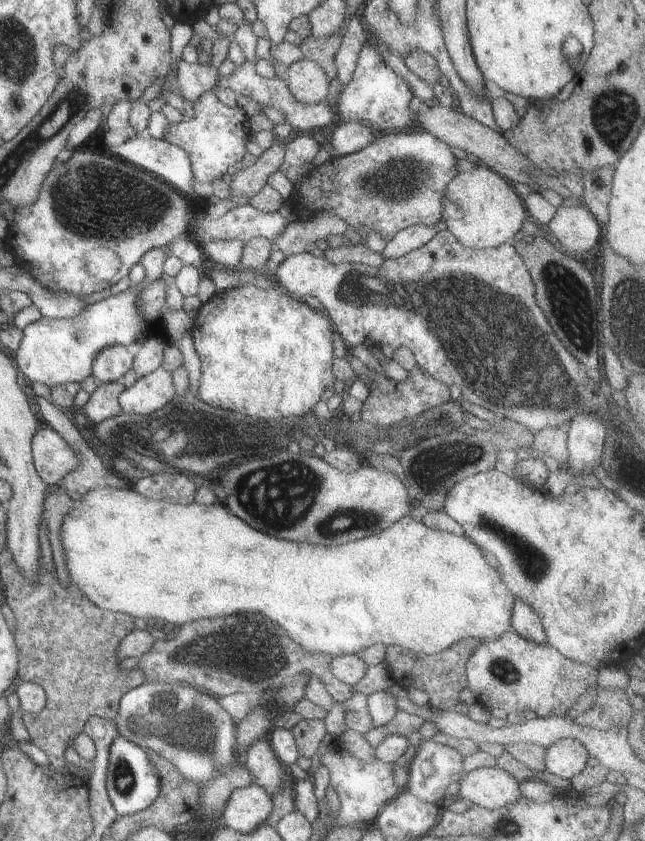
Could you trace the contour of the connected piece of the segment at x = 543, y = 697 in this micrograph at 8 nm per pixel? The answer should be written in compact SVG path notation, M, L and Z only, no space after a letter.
M514 630L506 631L497 641L479 644L467 660L466 678L468 687L474 692L477 702L488 710L498 708L507 714L532 710L538 717L566 717L578 697L596 686L598 671L585 664L563 657L550 645L539 645L522 638Z

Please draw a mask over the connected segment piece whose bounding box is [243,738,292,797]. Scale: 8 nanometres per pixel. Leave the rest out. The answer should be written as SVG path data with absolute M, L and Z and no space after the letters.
M267 738L255 740L245 752L244 764L252 775L251 784L258 785L274 796L282 790L286 778L292 778L289 771L281 765Z

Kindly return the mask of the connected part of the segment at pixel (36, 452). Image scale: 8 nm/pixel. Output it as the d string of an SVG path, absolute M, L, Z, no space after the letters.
M40 427L31 441L36 472L46 486L60 483L61 478L79 465L76 453L53 428Z

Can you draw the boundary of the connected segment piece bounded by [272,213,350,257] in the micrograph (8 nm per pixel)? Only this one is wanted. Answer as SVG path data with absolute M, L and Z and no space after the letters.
M318 213L308 220L292 221L272 241L273 248L282 250L286 257L299 255L314 248L318 241L330 236L346 235L350 226L332 213Z

